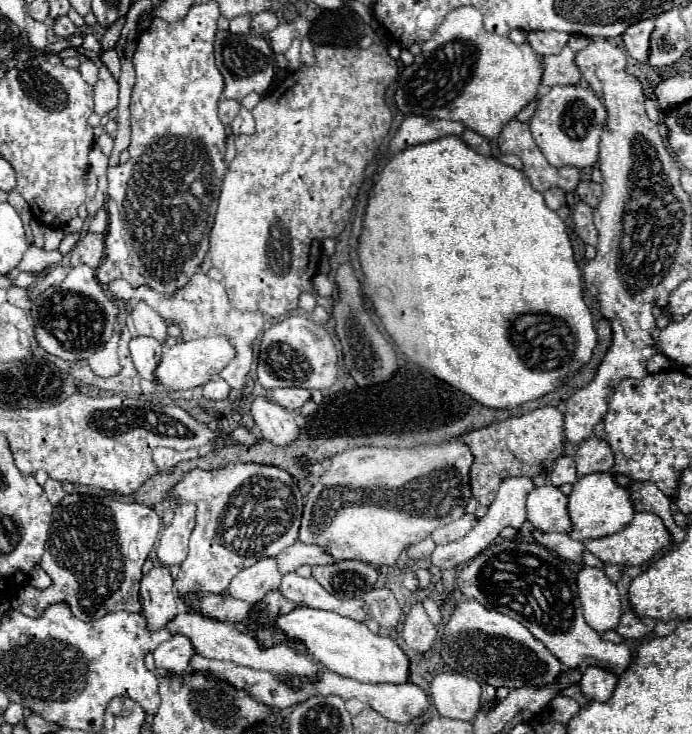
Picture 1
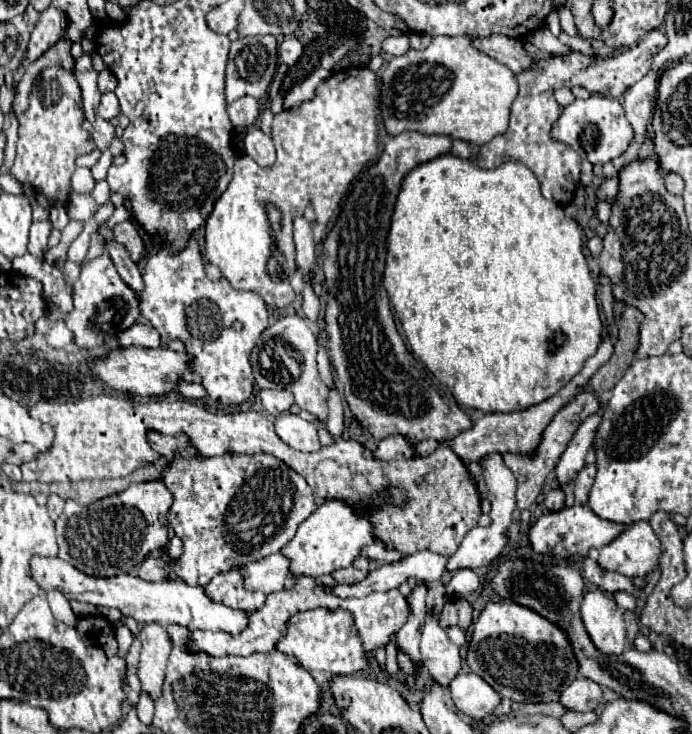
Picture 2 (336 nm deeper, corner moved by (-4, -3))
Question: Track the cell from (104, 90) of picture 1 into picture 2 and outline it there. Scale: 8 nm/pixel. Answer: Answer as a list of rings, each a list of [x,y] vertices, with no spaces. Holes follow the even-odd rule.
[[[106,92],[100,98],[100,106],[98,106],[98,116],[102,116],[104,120],[112,120],[114,116],[120,114],[120,106],[118,106],[118,98],[114,92]]]

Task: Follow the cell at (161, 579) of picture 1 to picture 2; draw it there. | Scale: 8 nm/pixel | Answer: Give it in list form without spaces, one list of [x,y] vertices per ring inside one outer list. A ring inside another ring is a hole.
[[[146,624],[140,632],[142,652],[138,664],[138,678],[142,690],[156,702],[162,696],[162,682],[166,672],[166,660],[172,650],[170,638],[166,638],[166,628],[160,624]]]

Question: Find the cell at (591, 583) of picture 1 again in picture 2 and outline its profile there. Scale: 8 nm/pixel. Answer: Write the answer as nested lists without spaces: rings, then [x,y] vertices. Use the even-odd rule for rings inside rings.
[[[590,590],[580,604],[584,628],[602,654],[622,654],[626,650],[624,616],[612,596]]]

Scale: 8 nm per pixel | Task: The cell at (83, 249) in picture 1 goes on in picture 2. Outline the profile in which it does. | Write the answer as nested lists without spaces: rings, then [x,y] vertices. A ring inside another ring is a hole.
[[[126,220],[126,222],[120,222],[120,224],[114,226],[114,240],[122,242],[128,248],[128,252],[130,252],[134,262],[144,258],[146,244],[144,244],[140,228],[132,220]]]

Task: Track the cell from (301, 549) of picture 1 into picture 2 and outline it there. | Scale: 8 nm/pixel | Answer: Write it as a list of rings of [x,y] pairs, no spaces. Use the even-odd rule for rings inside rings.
[[[270,554],[256,562],[246,562],[240,572],[246,590],[260,590],[264,594],[280,592],[288,578],[288,564],[282,554]]]

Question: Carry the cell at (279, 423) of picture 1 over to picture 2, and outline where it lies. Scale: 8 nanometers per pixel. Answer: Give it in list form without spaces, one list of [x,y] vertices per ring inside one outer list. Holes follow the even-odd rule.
[[[282,412],[274,424],[276,424],[276,434],[294,450],[300,450],[300,452],[318,452],[320,450],[318,430],[316,430],[314,422],[306,422],[296,414]]]

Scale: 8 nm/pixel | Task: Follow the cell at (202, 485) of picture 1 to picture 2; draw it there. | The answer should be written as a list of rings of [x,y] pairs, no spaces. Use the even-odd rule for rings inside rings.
[[[188,442],[162,470],[162,480],[174,496],[168,522],[182,540],[182,556],[172,564],[174,574],[190,584],[204,586],[220,572],[280,552],[294,538],[296,528],[314,510],[316,502],[306,480],[272,454],[222,454],[196,458]]]

